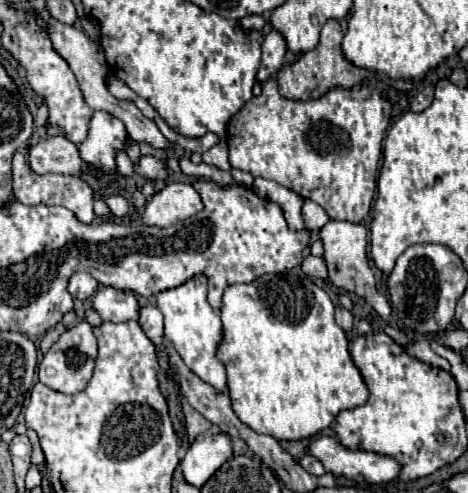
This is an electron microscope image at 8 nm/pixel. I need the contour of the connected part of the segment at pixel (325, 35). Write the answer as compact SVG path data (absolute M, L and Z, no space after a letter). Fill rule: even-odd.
M330 19L322 27L320 43L312 51L306 51L298 61L292 63L292 65L284 65L278 71L278 87L280 87L282 97L296 99L296 101L312 101L312 99L318 99L318 97L326 95L330 89L336 89L336 87L352 89L354 85L362 83L366 77L376 79L374 73L370 73L366 69L360 69L360 67L354 67L352 63L348 63L344 59L344 55L342 55L340 43L342 43L342 27L340 27L338 21Z

